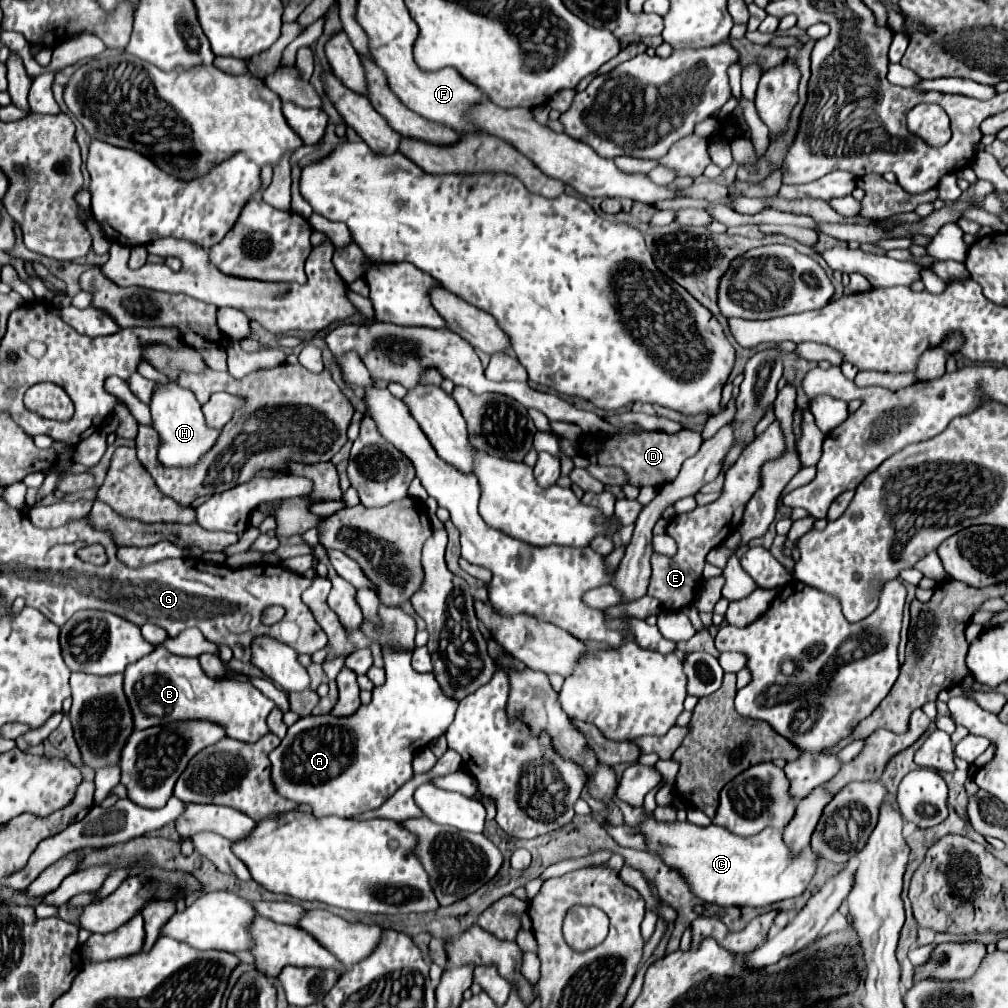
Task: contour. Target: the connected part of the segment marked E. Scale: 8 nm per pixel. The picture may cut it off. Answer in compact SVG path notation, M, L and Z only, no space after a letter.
M775 420L773 424L767 426L765 432L761 432L757 436L757 440L753 444L749 444L743 450L737 464L725 472L725 486L723 486L721 496L715 502L711 502L707 506L697 506L693 512L671 518L665 532L675 540L677 552L673 556L663 556L657 552L651 554L653 574L651 574L651 584L649 584L649 596L657 598L663 608L683 610L685 606L693 604L697 590L701 586L701 572L703 572L705 556L709 554L709 550L721 546L725 542L725 538L739 528L747 502L761 486L763 464L769 460L781 458L783 452L785 452L785 434L783 434L779 422Z

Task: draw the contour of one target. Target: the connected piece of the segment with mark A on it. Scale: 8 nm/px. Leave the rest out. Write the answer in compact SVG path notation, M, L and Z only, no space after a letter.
M385 650L385 670L387 682L373 690L373 700L367 706L361 706L349 718L333 718L329 714L321 716L303 716L293 726L289 726L287 736L281 744L269 754L271 776L277 792L283 798L295 800L299 804L309 804L311 812L321 816L359 816L369 810L379 808L389 800L411 776L411 760L419 748L429 746L435 738L445 734L453 722L459 702L447 696L433 674L421 674L411 666L411 652L393 652Z

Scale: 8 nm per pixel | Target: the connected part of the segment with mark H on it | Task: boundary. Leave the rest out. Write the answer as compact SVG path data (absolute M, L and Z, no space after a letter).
M155 382L153 396L151 396L151 414L153 414L153 426L161 436L161 448L159 448L159 460L165 466L193 466L209 446L219 436L219 430L209 430L205 426L205 416L201 412L201 404L197 402L195 394L187 388L181 388L177 382L159 384Z

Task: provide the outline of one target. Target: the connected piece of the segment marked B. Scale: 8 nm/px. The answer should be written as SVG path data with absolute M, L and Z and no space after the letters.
M159 646L151 654L127 666L123 676L123 690L133 714L133 730L145 730L179 720L209 720L223 726L229 738L243 742L257 742L269 732L267 716L275 702L265 698L249 682L239 682L235 678L209 678L201 670L197 658L177 656Z

